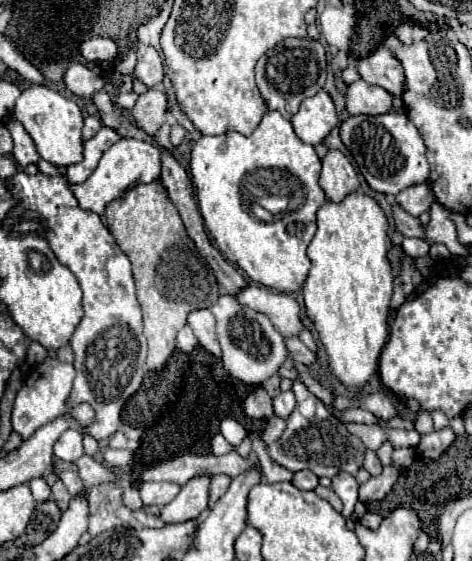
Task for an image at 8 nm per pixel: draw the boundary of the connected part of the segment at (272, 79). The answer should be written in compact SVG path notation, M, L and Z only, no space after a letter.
M288 37L280 41L272 51L264 53L256 65L256 83L268 105L268 109L292 119L302 99L316 95L326 81L326 51L320 41L310 37Z

